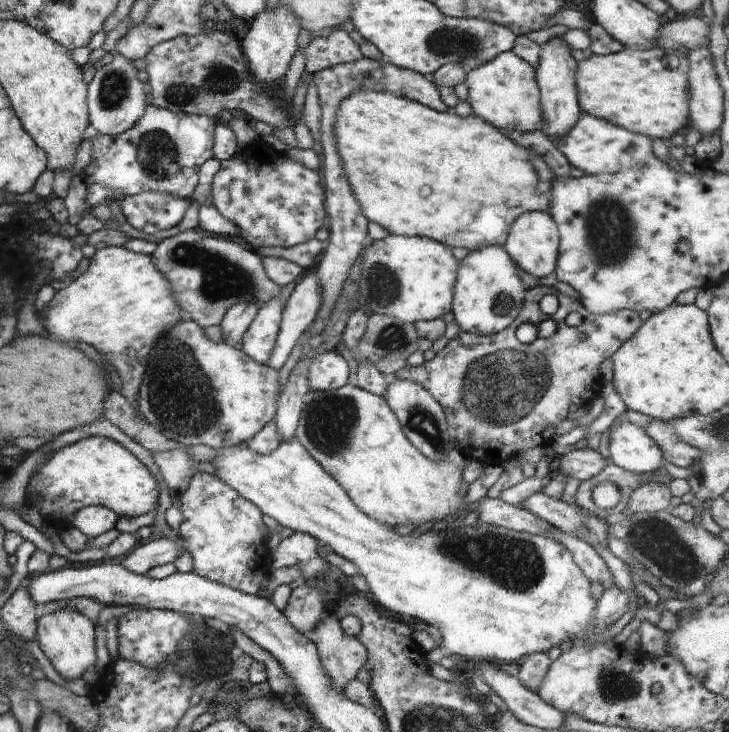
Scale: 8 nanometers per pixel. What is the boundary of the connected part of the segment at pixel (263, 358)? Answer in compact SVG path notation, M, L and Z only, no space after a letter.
M306 269L304 272L296 276L294 283L287 284L276 298L272 298L270 302L266 302L261 306L254 317L254 320L248 326L246 334L244 334L241 343L242 350L251 356L254 362L265 364L274 350L276 337L278 336L279 326L282 318L283 308L285 307L287 298L290 296L296 284L298 284L306 272L313 270Z

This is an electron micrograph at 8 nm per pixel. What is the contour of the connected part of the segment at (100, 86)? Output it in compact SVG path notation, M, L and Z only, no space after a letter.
M116 53L108 64L96 70L91 82L87 84L86 102L90 124L100 134L118 136L130 130L144 116L149 96L145 84L137 78L137 74L133 62Z

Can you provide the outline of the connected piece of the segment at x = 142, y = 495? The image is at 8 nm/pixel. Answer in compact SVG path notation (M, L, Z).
M91 436L82 439L74 444L70 444L57 452L52 452L46 460L46 464L31 477L29 497L41 497L44 500L44 512L54 514L58 512L59 520L68 521L69 515L73 511L80 510L82 506L106 506L114 510L118 517L141 516L148 514L158 505L158 496L160 488L156 478L132 452L128 451L122 444L116 440L103 436Z

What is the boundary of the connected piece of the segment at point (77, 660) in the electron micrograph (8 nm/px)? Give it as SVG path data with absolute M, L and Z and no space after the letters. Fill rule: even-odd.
M62 607L51 614L37 618L36 639L44 655L52 664L54 670L71 682L82 678L84 671L90 670L96 664L96 630L91 619L81 612Z

